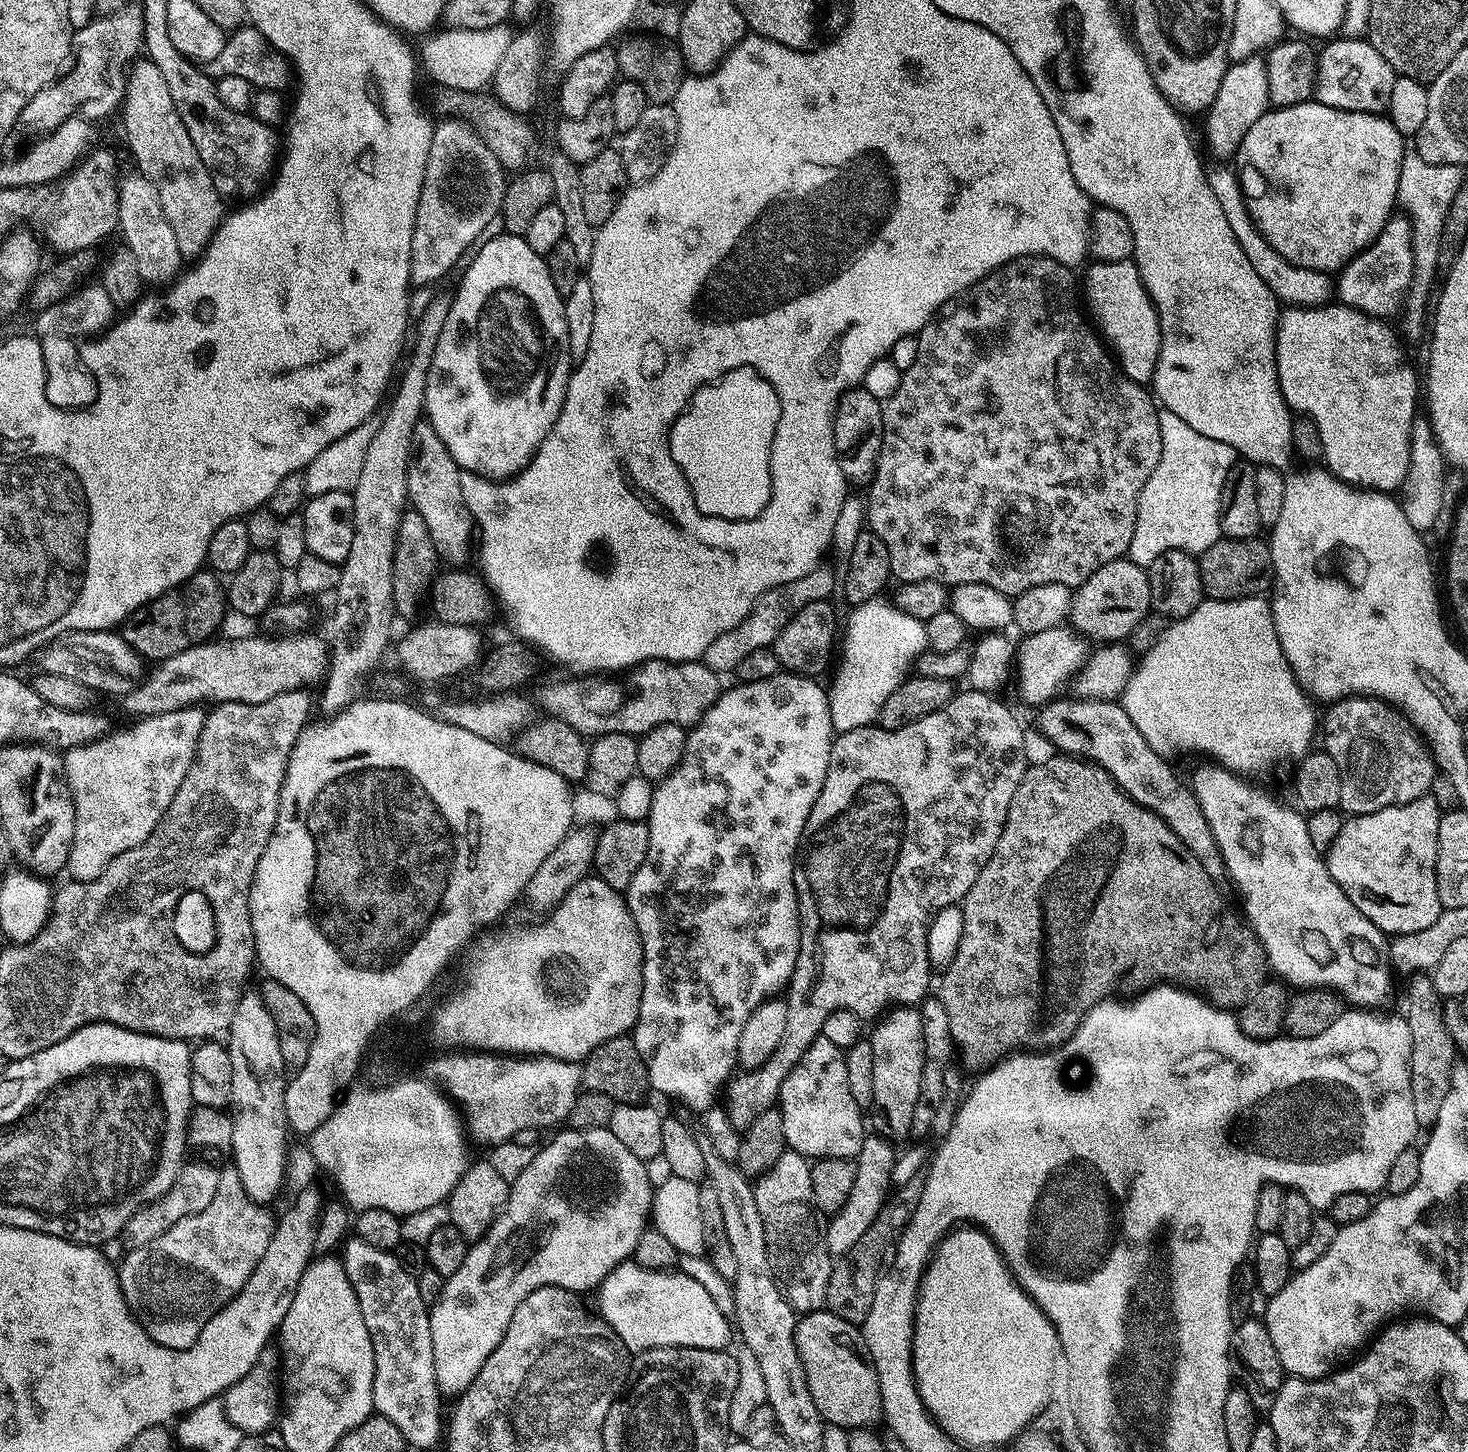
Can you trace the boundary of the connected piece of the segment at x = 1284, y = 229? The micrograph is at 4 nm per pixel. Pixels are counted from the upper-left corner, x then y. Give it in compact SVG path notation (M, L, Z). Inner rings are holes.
M1309 102L1306 104L1295 104L1285 108L1273 107L1265 112L1250 130L1246 130L1246 138L1240 143L1240 149L1236 151L1234 157L1234 167L1240 178L1240 189L1244 191L1244 205L1248 208L1252 220L1258 226L1258 230L1294 266L1306 266L1310 270L1327 272L1329 274L1339 273L1345 264L1349 264L1363 248L1373 244L1378 238L1378 234L1386 226L1386 222L1392 219L1394 209L1398 204L1398 178L1402 174L1402 158L1406 151L1406 137L1401 134L1387 115L1374 112L1347 112L1331 108L1319 102Z

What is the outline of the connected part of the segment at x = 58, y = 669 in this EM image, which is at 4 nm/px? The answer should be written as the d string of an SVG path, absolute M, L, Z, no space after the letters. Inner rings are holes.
M74 630L63 632L36 649L36 668L46 674L58 674L58 678L74 678L93 693L105 692L108 696L123 697L141 679L141 657L125 643L116 630Z

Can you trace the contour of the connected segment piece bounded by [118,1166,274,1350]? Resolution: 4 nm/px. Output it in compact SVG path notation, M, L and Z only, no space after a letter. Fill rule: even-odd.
M225 1167L220 1174L214 1202L210 1202L206 1210L174 1222L166 1234L146 1246L131 1249L119 1261L120 1292L124 1295L128 1311L155 1344L177 1350L189 1348L198 1334L202 1334L202 1326L206 1326L206 1322L210 1322L210 1318L214 1318L214 1314L218 1314L218 1310L233 1300L242 1286L246 1286L246 1278L250 1278L254 1266L258 1266L262 1254L266 1254L266 1246L270 1246L274 1216L272 1220L271 1214L266 1211L250 1202L235 1168Z

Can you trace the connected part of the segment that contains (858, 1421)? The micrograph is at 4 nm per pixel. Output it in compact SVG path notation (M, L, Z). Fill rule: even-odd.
M821 1310L803 1313L796 1321L794 1334L818 1414L829 1425L847 1430L875 1429L884 1419L880 1374L877 1365L867 1360L868 1348L860 1332L857 1325L838 1318L838 1314Z

